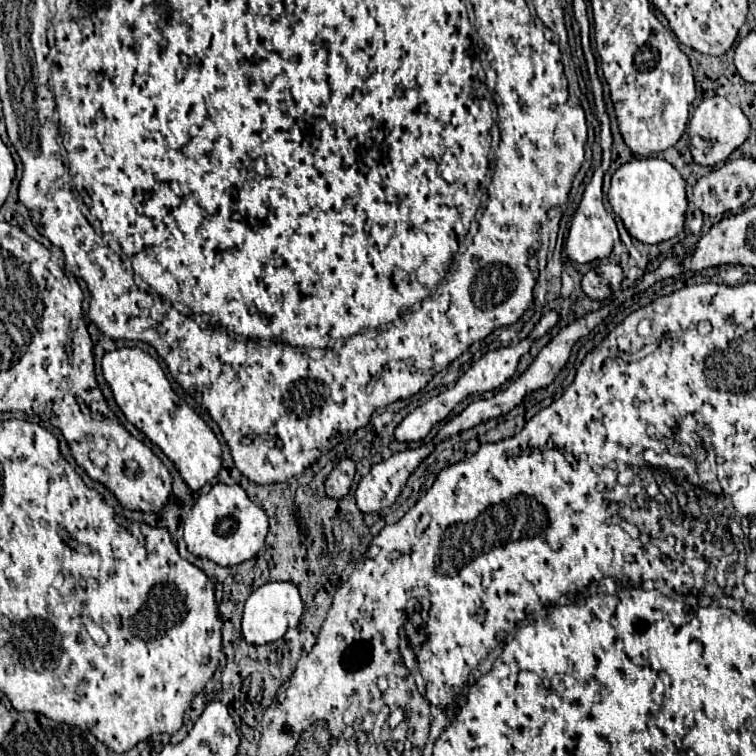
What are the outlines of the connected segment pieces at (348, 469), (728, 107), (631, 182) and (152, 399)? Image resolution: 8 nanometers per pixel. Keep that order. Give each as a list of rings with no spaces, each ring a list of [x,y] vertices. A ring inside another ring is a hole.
[[[341,459],[325,481],[325,493],[333,499],[345,497],[351,489],[353,475],[355,475],[355,463],[351,459]]]
[[[725,97],[703,99],[701,105],[693,111],[689,121],[689,145],[695,163],[699,165],[719,165],[723,163],[737,147],[745,143],[745,113],[739,105],[727,101]]]
[[[661,157],[633,159],[623,163],[611,177],[607,197],[613,213],[623,219],[629,235],[641,243],[661,243],[675,237],[683,229],[687,211],[685,181],[677,169]]]
[[[137,347],[115,349],[111,353],[105,353],[105,357],[103,357],[103,377],[109,383],[109,387],[115,395],[115,401],[117,401],[119,409],[125,413],[127,421],[131,421],[141,433],[145,433],[155,445],[161,447],[161,451],[175,463],[183,481],[193,491],[201,489],[205,483],[209,483],[217,477],[217,473],[221,469],[221,443],[219,443],[219,439],[215,437],[211,427],[173,391],[163,369],[159,367],[157,359],[153,359],[149,353],[145,353]]]

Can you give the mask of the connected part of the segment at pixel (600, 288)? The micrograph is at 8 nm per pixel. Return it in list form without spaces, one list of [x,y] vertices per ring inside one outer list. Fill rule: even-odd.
[[[601,261],[587,271],[587,275],[581,281],[581,289],[591,299],[603,301],[621,287],[621,281],[623,281],[621,265],[611,261]]]

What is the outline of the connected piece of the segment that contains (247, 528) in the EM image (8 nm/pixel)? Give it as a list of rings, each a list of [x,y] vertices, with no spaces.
[[[215,483],[209,493],[199,495],[189,517],[185,519],[185,543],[187,549],[197,555],[211,559],[223,567],[239,565],[263,547],[265,535],[269,531],[267,515],[257,507],[239,485]]]

